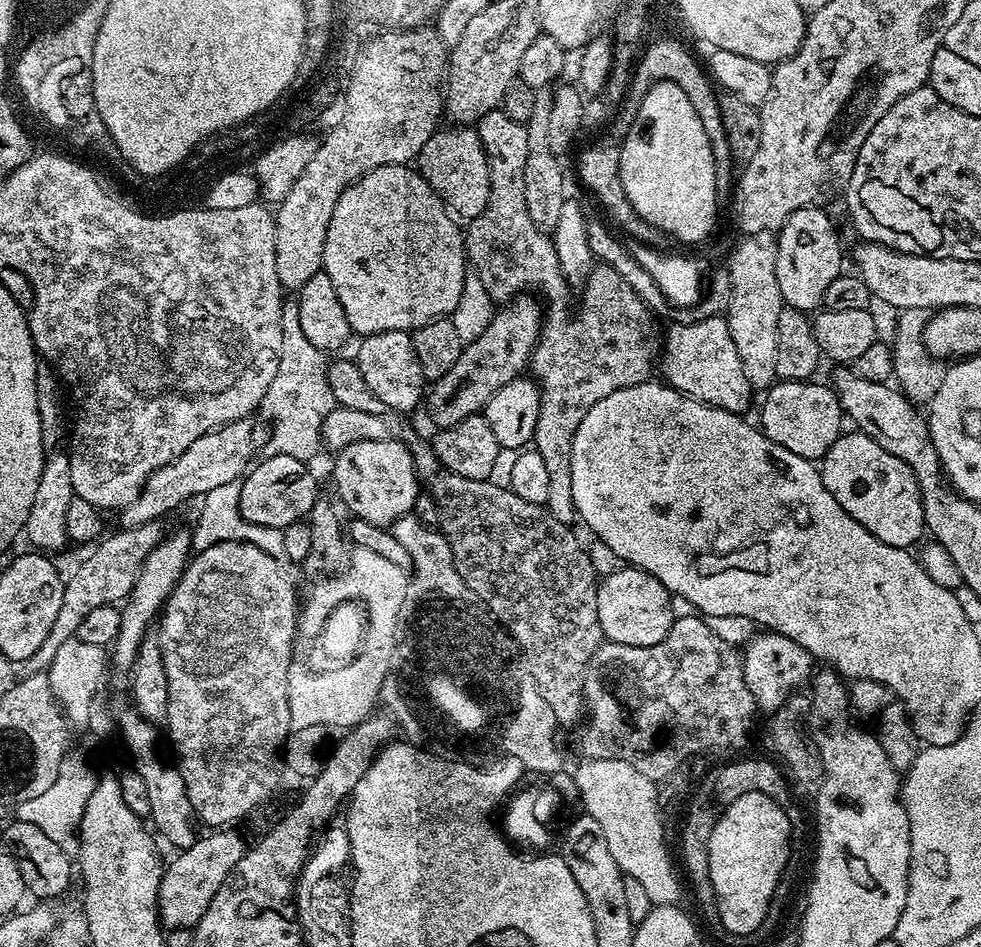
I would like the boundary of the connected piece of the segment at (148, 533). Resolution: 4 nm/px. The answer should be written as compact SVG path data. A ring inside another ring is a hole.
M151 520L133 528L121 527L120 532L114 533L113 536L105 535L92 548L93 552L81 562L80 569L72 577L67 577L65 598L58 618L54 621L53 629L50 630L42 646L39 646L38 650L22 664L25 673L47 673L58 655L58 650L67 640L76 636L78 626L82 626L82 618L86 618L90 610L98 610L98 606L103 604L116 604L129 599L133 586L139 581L140 571L143 570L148 556L155 552L165 539L166 531L164 532L162 525L160 520Z

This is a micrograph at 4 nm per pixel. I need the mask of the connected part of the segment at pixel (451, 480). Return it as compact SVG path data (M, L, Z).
M409 439L407 446L414 458L416 476L427 495L438 502L441 514L439 531L452 547L456 568L511 624L515 636L522 642L521 650L528 648L524 654L531 657L530 669L534 670L534 682L553 711L557 725L579 725L586 716L584 681L588 679L588 670L596 651L606 640L598 618L598 577L592 569L592 557L585 545L583 548L576 541L573 529L558 522L558 518L554 518L545 505L526 502L526 498L518 498L511 488L493 483L491 479L475 480L454 474L436 457L436 451L427 439Z

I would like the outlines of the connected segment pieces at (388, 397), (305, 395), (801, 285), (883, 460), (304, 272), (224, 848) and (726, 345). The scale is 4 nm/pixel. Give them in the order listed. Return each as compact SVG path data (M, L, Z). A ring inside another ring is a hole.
M390 330L363 337L359 341L360 349L354 353L354 359L366 386L374 390L374 395L384 404L385 409L396 412L412 412L421 407L426 396L426 381L418 354L414 354L414 342L408 332Z
M286 308L280 321L282 322L282 354L279 355L278 371L270 384L269 390L264 395L260 407L261 413L271 421L269 437L262 446L262 452L265 457L284 456L310 462L319 448L322 448L321 430L324 426L324 420L327 413L331 412L336 404L328 380L330 364L327 357L307 341L297 310Z
M823 207L803 208L790 214L778 230L776 240L776 277L780 296L789 308L811 313L824 302L826 290L834 278L842 274L840 268L840 236Z
M865 432L842 434L830 446L822 461L824 484L851 516L870 534L895 548L911 549L926 536L924 500L916 476L894 454L890 454Z
M431 27L405 28L381 31L377 40L372 40L356 56L352 64L352 77L348 80L348 92L343 97L345 112L340 121L328 132L325 140L316 145L310 166L296 177L290 194L281 200L275 209L276 217L276 269L285 289L299 290L324 266L324 247L330 218L338 200L347 188L358 183L370 170L387 164L407 165L419 156L422 146L441 127L446 95L446 65L449 49L439 33Z
M212 830L209 836L193 839L183 849L181 856L176 856L163 869L158 889L158 916L165 929L195 929L196 923L206 914L206 906L210 906L210 898L218 894L218 886L226 882L226 878L238 866L246 851L246 843L236 830Z
M723 315L708 316L693 324L676 324L668 332L668 341L662 344L664 377L671 387L694 400L701 400L712 408L721 408L737 414L747 413L754 385L748 379L744 363L730 338L727 319Z

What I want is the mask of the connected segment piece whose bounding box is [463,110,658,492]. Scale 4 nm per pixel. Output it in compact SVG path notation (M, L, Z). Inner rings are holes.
M497 110L494 112L487 112L483 116L480 121L478 121L478 131L480 133L480 137L482 138L482 142L484 143L484 149L488 152L488 165L490 166L490 182L492 185L490 186L490 202L486 206L486 210L482 210L482 214L478 214L478 218L474 218L473 220L467 221L466 224L466 231L463 233L463 238L464 238L464 247L466 249L466 260L467 263L470 265L471 271L474 273L474 275L477 276L484 284L486 288L486 293L489 294L490 298L492 301L495 301L497 305L503 306L508 303L509 300L513 299L517 294L524 294L527 293L529 290L536 290L532 288L541 288L542 291L544 291L544 296L543 299L546 301L546 315L543 317L542 320L542 327L540 330L540 340L539 342L536 343L536 348L532 352L532 358L530 361L530 372L533 377L538 381L539 386L540 386L540 414L538 416L538 426L536 427L536 435L534 437L534 450L538 454L542 454L543 460L546 462L546 466L548 467L549 473L550 473L550 492L572 492L572 439L574 438L574 434L578 430L578 426L582 422L582 418L586 418L586 414L590 410L590 406L594 406L594 402L598 402L602 398L606 398L606 394L614 394L614 390L622 390L626 386L634 386L635 384L642 384L648 381L651 381L653 379L652 376L652 359L655 358L657 359L658 356L658 340L656 344L656 328L654 325L652 325L652 320L654 320L653 313L650 311L649 307L647 304L643 302L643 300L640 299L639 294L637 294L630 285L627 284L625 280L623 280L612 268L607 267L607 266L596 266L593 268L592 272L588 276L588 280L585 281L583 287L582 287L582 294L584 294L584 301L581 302L580 304L580 309L577 310L576 316L572 316L572 312L570 309L568 309L568 293L570 293L570 287L567 283L567 281L564 278L562 266L559 264L559 258L558 254L556 253L555 250L555 242L553 240L553 237L549 235L547 231L544 231L540 229L534 222L534 218L530 218L530 210L526 206L526 194L524 193L524 171L526 170L526 154L528 153L528 129L525 127L523 124L519 124L518 122L514 122L514 118L510 118L509 116L506 115L505 112L502 110Z

